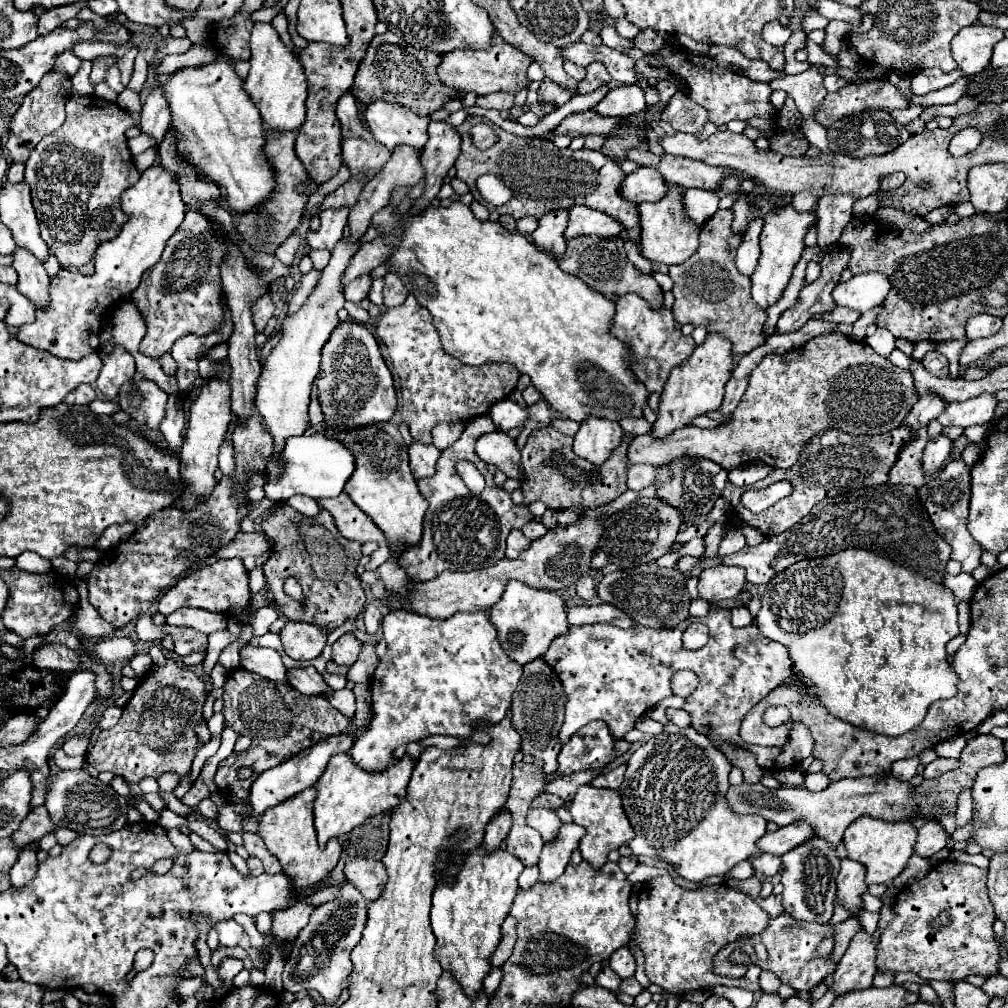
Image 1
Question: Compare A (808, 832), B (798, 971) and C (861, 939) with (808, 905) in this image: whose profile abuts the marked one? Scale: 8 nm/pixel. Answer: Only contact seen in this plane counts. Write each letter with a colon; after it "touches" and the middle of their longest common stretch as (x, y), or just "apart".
A: touches (798, 846)
B: touches (803, 921)
C: apart

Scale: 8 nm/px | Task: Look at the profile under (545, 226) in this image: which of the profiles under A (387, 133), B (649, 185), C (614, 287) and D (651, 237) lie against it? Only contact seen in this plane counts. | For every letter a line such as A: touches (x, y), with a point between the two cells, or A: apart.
A: apart
B: apart
C: touches (564, 250)
D: apart

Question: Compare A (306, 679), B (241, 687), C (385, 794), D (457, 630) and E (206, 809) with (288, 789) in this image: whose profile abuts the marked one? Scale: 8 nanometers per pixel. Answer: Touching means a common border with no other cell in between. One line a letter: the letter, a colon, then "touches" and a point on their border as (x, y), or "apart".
A: apart
B: touches (291, 757)
C: touches (326, 764)
D: touches (358, 738)
E: apart

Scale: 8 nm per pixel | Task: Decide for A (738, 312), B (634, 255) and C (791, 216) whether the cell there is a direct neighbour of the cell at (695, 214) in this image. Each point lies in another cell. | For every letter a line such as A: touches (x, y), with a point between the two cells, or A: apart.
A: touches (709, 219)
B: apart
C: apart

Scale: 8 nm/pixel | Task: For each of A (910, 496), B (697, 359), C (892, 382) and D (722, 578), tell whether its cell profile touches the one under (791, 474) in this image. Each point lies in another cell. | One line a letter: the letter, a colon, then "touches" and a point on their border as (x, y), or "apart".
A: touches (821, 501)
B: apart
C: touches (835, 430)
D: apart

